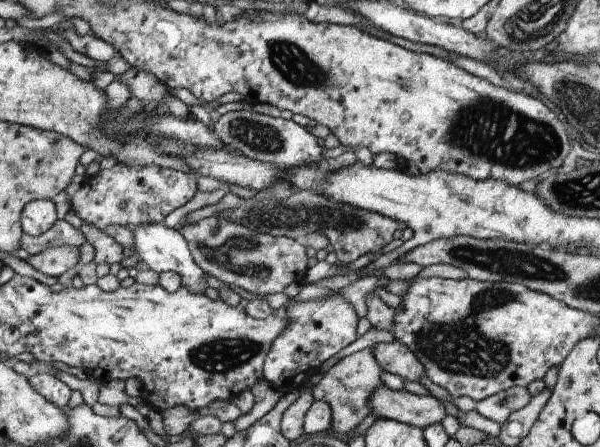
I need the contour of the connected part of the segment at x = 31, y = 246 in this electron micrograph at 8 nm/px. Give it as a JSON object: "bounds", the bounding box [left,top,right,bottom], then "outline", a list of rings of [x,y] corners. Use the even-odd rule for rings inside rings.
{"bounds":[21,220,86,255],"outline":[[[56,220],[54,225],[42,235],[32,237],[23,233],[21,247],[28,251],[29,255],[40,253],[52,246],[74,246],[79,247],[86,241],[85,235],[76,230],[66,220]]]}

